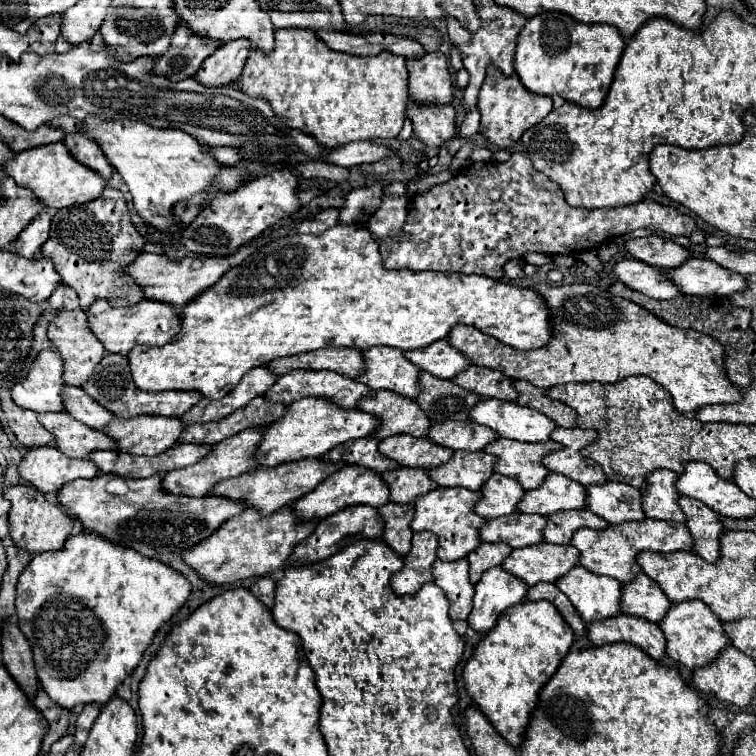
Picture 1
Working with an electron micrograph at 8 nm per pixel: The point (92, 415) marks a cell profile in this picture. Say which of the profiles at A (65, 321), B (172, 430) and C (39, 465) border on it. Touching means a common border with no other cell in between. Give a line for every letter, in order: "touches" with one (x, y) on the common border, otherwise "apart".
A: touches (72, 385)
B: touches (106, 423)
C: apart

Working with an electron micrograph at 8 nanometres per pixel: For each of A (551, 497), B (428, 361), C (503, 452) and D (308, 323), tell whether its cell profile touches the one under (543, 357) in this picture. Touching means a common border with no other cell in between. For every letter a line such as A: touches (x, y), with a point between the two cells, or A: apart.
A: apart
B: touches (458, 350)
C: apart
D: touches (508, 345)

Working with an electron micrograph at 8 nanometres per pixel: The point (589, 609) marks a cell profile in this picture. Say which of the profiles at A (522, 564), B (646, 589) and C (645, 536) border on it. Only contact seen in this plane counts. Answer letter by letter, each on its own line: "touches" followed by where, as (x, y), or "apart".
A: touches (566, 573)
B: touches (620, 598)
C: touches (599, 574)

